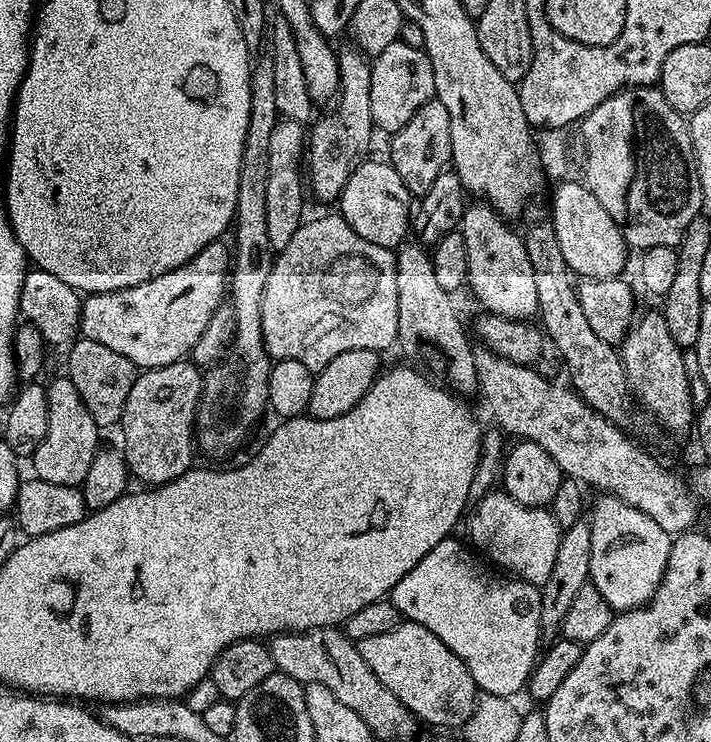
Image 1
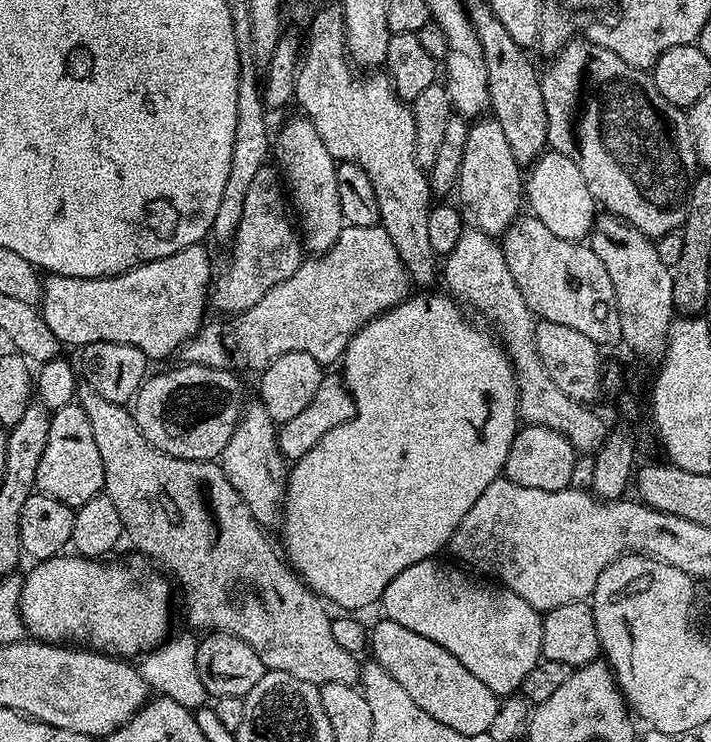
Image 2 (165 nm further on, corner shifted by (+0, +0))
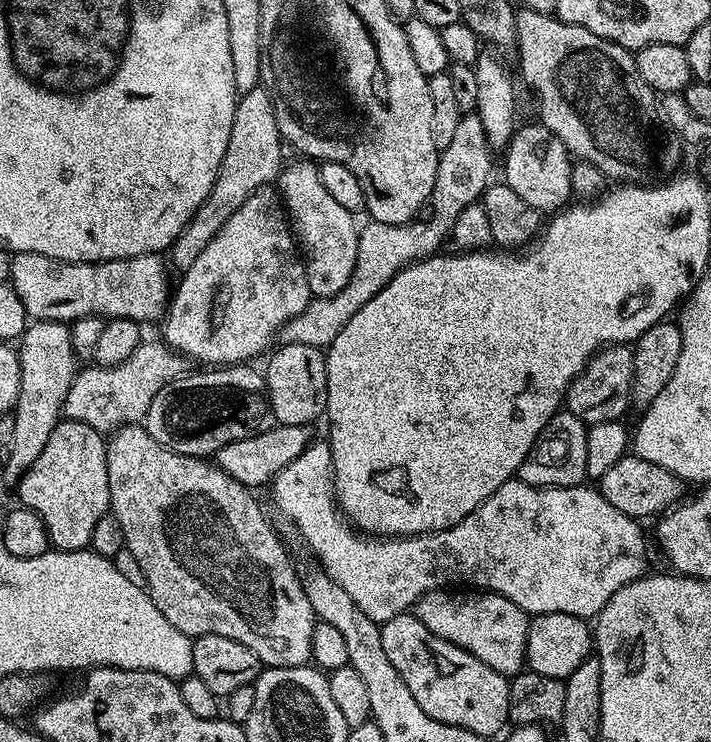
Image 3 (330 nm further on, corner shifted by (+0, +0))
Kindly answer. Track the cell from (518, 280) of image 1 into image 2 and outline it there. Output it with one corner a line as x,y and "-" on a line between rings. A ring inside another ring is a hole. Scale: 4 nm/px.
480,118
468,129
466,150
460,171
458,209
463,223
482,230
488,236
503,237
504,231
521,215
525,177
506,142
505,132
493,118

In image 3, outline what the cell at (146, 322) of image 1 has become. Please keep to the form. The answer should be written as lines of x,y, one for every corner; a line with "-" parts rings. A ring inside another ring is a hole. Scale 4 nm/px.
17,252
12,256
10,283
25,313
33,321
71,322
84,316
108,320
126,318
137,322
159,321
170,303
169,265
160,254
135,256
125,260
102,260
94,264
75,264
46,258
37,252

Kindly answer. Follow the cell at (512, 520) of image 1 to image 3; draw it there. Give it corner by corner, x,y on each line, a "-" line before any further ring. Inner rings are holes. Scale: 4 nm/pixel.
320,438
320,440
313,439
308,443
306,448
272,479
270,491
272,491
273,506
296,527
297,534
308,543
309,550
320,559
319,567
323,572
334,582
338,582
338,586
342,586
342,590
346,590
346,594
350,594
350,598
354,598
358,610
362,610
362,614
366,614
366,618
375,620
377,624
382,625
390,618
409,611
416,601
422,599
427,592
439,592
449,586
464,586
460,584
468,583
480,583
476,585
483,586
487,591
496,592
500,596
510,598
510,602
514,602
514,606
518,606
523,612
532,616
574,614
585,618
596,617
602,610
602,606
606,606
606,602
610,602
610,598
614,594
618,594
618,590
622,590
622,586
626,586
631,580
639,580
649,571
648,540
644,537
643,530
640,529
641,521
639,519
622,514
622,510
618,510
616,507
610,506
610,502
606,502
606,498
599,490
595,487
588,487
535,488
518,478
513,478
507,480
502,486
498,486
498,490
494,490
494,494
490,494
490,498
483,500
469,516
462,518
462,522
458,522
446,530
424,532
421,536
373,536
353,527
344,513
341,512
339,504
336,503
336,477
332,474
332,445
328,443
327,439

